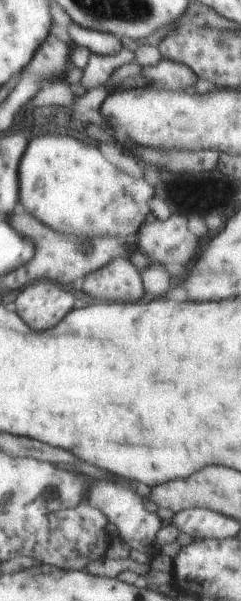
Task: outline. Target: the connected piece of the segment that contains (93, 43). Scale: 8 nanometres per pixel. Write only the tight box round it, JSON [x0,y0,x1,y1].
[67,21,123,56]

